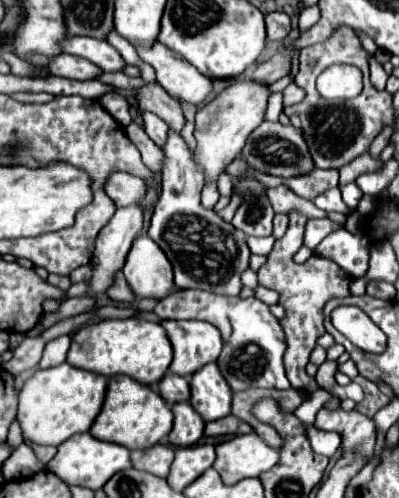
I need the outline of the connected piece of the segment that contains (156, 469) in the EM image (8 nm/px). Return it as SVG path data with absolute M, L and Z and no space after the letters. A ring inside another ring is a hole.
M157 443L149 449L131 451L131 461L133 461L135 469L143 469L143 471L151 471L153 475L167 477L169 467L173 463L173 455L175 455L175 451L171 445Z

